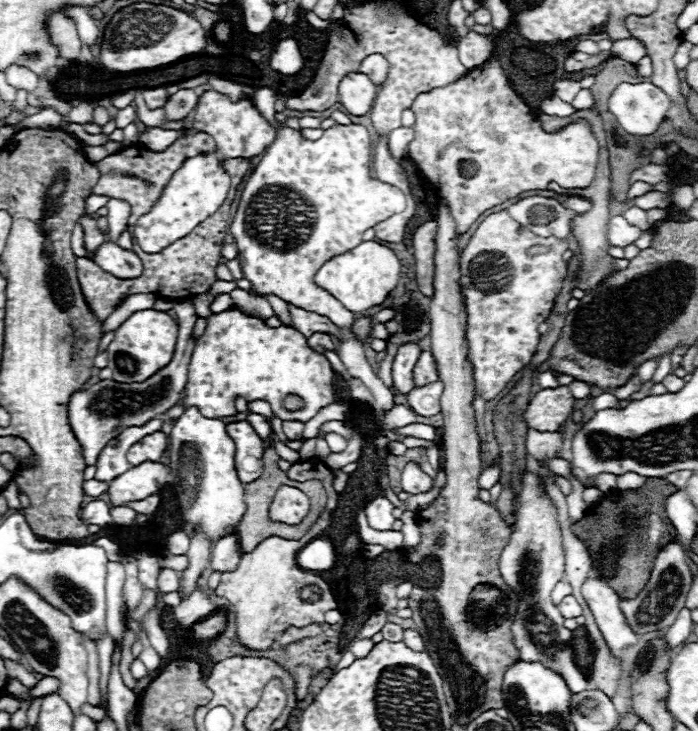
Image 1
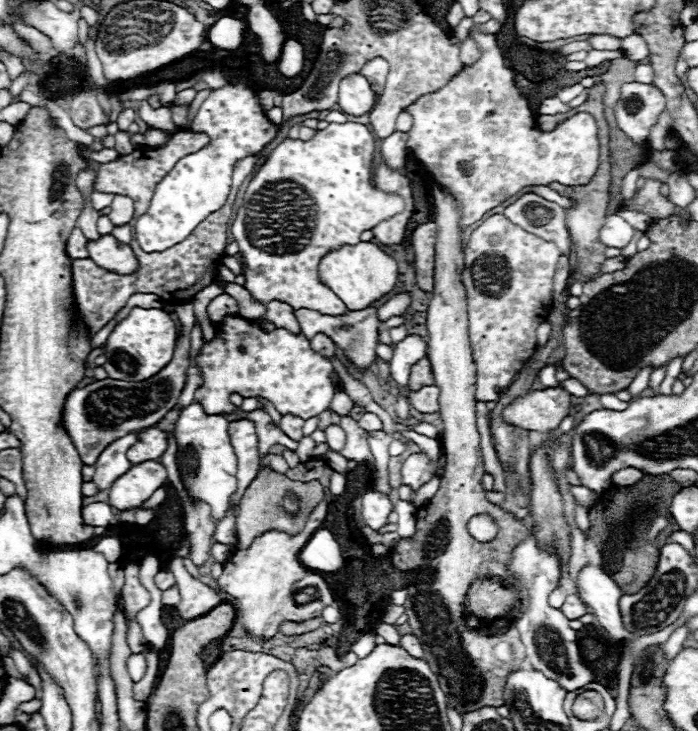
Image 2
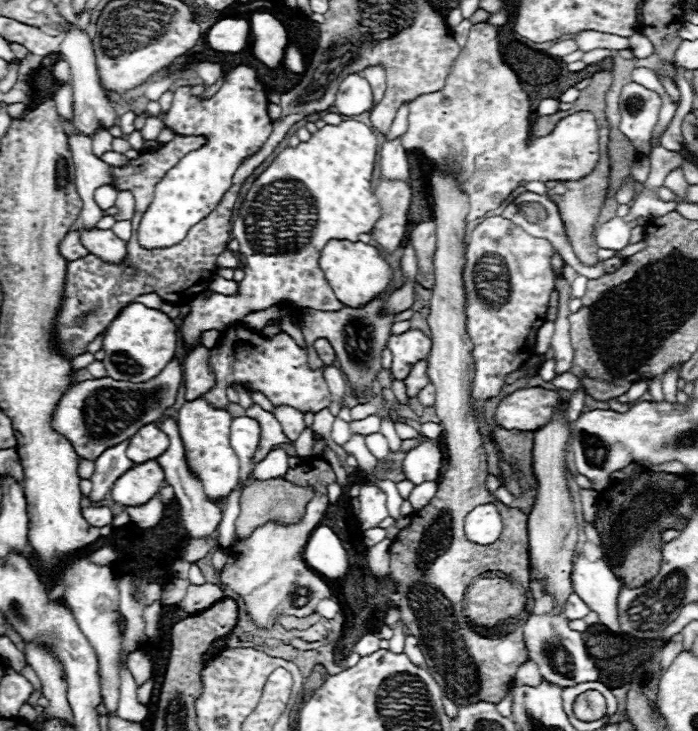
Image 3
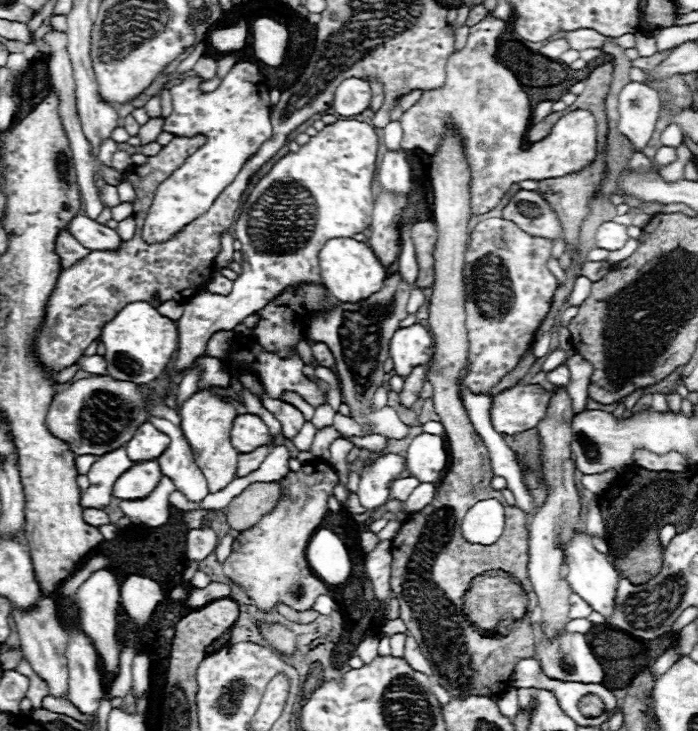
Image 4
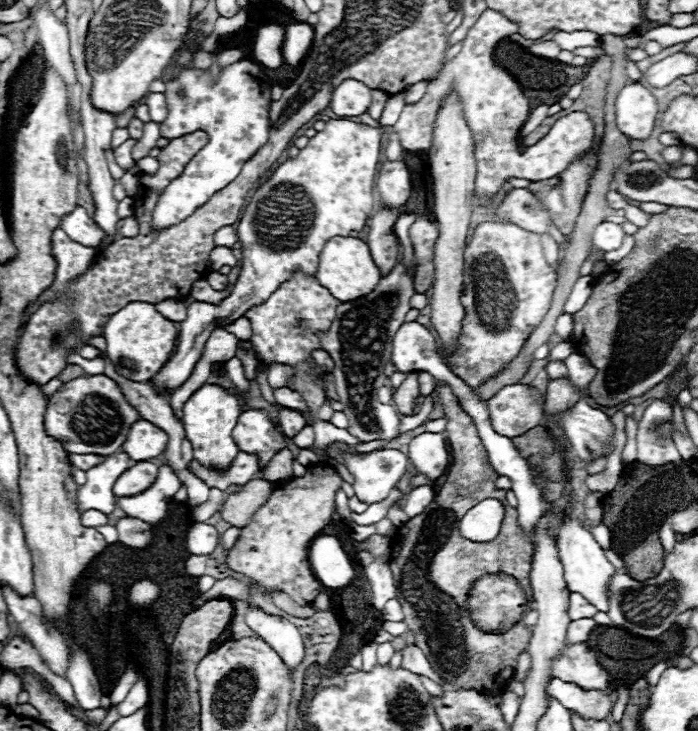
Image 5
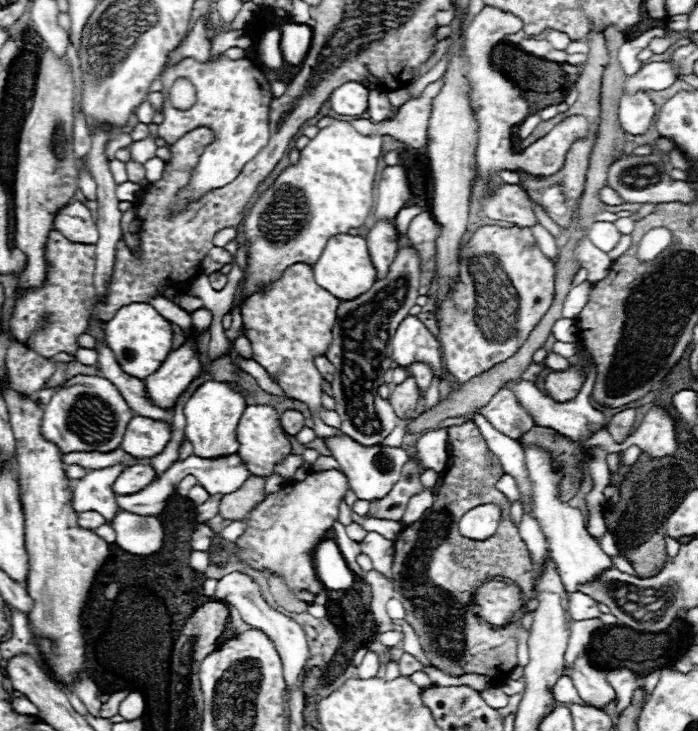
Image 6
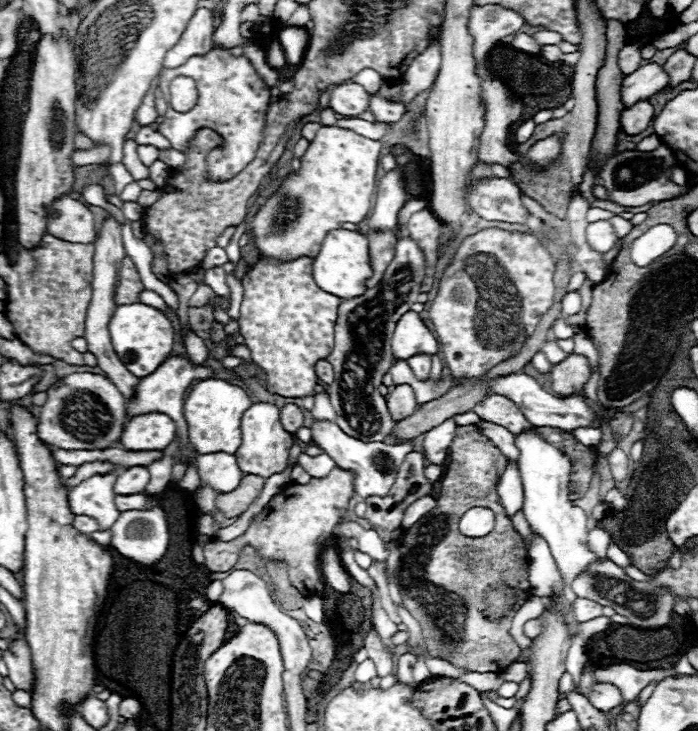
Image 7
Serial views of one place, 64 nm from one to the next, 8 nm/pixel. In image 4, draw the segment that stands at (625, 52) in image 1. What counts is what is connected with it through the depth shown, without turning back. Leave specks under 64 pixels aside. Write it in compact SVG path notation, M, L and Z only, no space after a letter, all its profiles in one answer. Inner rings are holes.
M636 32L634 34L634 38L636 38L636 50L638 50L638 54L640 56L652 56L652 54L656 54L658 52L658 48L656 48L656 42L654 42L654 38L650 38L650 36L646 36L646 34L642 34L642 32Z

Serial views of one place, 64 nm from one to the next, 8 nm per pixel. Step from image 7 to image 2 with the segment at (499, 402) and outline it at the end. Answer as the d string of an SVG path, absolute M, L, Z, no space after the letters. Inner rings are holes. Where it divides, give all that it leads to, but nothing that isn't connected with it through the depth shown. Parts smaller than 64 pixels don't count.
M544 388L512 402L504 410L504 420L526 430L550 432L558 428L570 410L570 394L564 388Z

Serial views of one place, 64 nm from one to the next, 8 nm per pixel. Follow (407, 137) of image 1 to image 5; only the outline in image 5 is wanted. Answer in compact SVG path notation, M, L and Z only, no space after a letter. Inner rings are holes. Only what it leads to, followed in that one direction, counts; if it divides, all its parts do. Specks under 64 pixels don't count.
M386 160L376 178L376 188L380 192L380 200L386 206L402 206L410 198L410 172L402 160Z

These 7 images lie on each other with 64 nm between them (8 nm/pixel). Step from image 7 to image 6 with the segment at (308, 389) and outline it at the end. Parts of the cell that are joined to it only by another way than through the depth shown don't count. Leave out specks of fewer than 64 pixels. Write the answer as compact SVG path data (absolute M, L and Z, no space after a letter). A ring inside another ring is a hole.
M292 264L264 296L254 294L242 306L242 320L248 330L246 338L252 344L254 360L264 366L270 376L278 378L278 386L290 398L304 402L312 412L322 406L322 376L316 366L310 370L310 364L314 364L316 356L326 354L332 342L338 304L340 300L336 296L314 282L310 266ZM300 364L308 370L300 370Z

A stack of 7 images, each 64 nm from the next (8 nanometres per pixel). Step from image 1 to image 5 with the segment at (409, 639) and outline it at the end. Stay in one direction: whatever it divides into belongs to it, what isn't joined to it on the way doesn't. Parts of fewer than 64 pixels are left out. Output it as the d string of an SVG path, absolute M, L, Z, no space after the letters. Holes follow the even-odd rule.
M406 646L406 648L402 650L402 666L404 666L406 670L414 672L414 674L422 674L422 676L428 676L430 680L436 680L436 682L440 682L440 684L446 684L446 682L442 682L442 680L434 674L430 662L426 660L426 656L422 654L422 650L420 650L418 646Z

